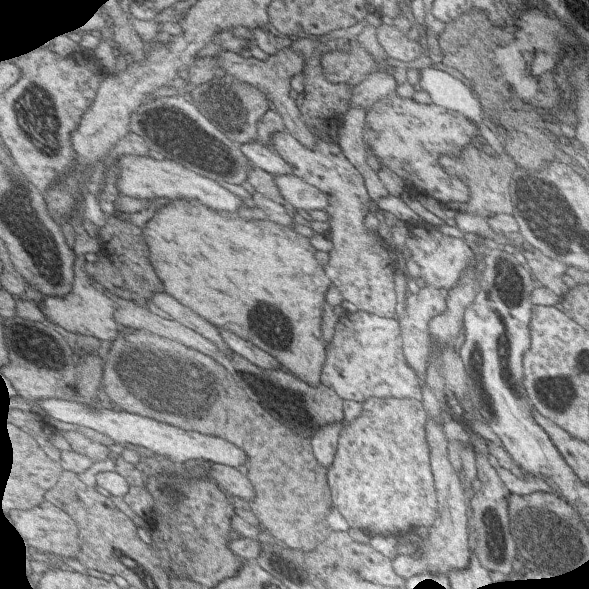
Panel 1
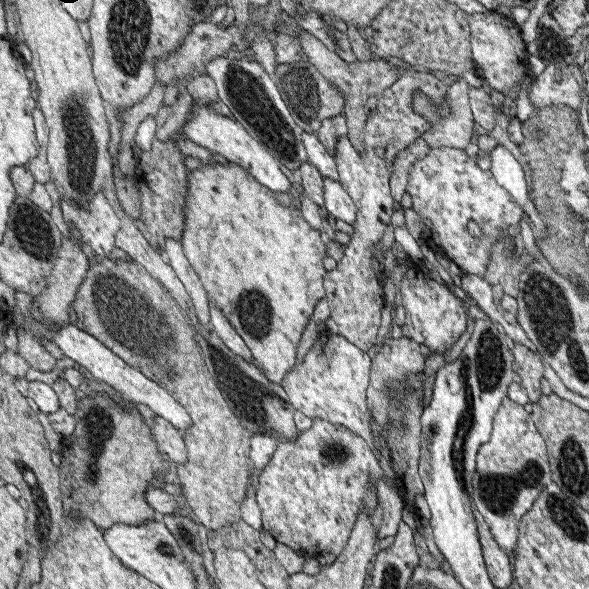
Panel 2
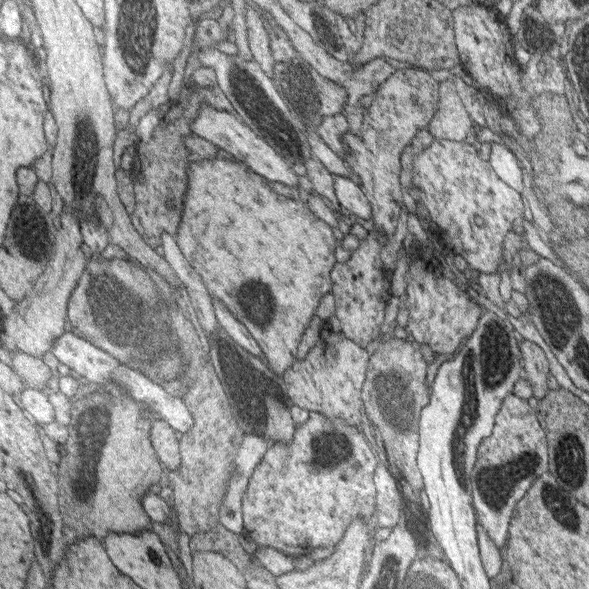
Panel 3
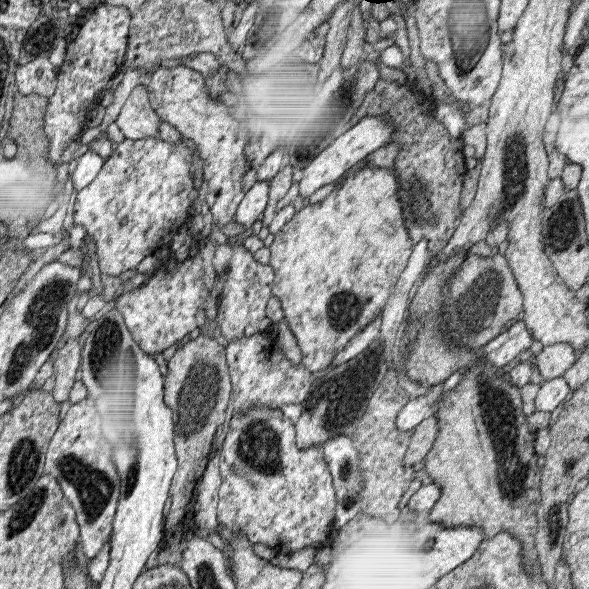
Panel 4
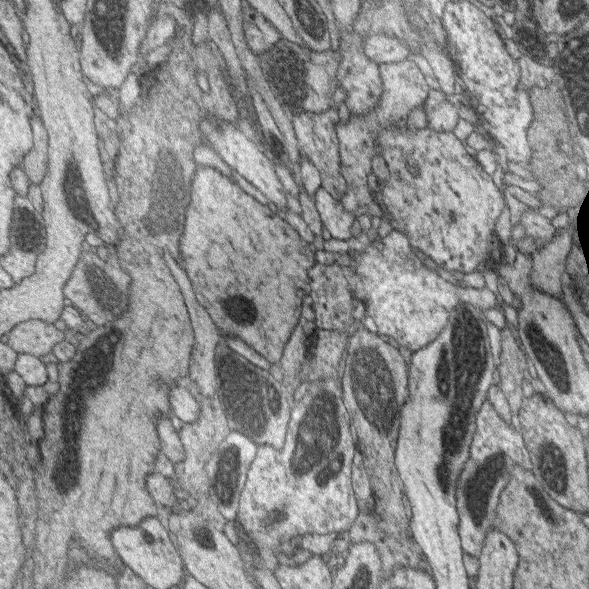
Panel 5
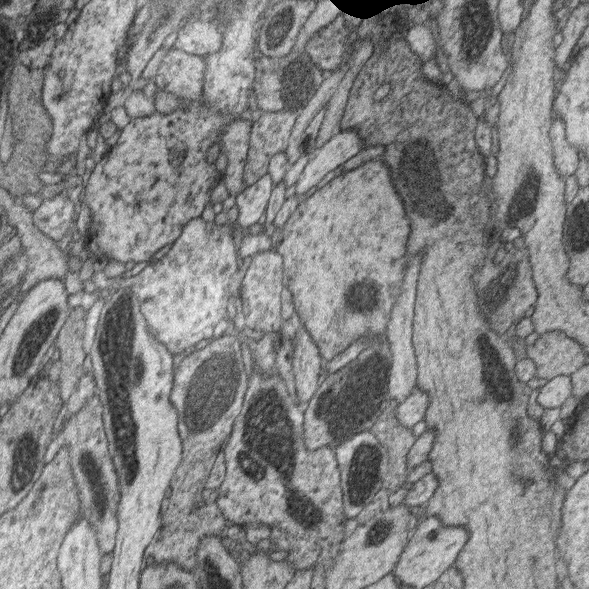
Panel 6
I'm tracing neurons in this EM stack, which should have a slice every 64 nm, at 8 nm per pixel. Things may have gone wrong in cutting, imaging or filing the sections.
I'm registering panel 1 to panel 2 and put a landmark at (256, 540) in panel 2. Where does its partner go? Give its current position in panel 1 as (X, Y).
(345, 542)

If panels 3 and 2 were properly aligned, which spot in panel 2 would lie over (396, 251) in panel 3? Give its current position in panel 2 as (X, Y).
(379, 254)

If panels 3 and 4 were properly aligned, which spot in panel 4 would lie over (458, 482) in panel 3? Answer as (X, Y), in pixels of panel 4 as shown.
(131, 488)

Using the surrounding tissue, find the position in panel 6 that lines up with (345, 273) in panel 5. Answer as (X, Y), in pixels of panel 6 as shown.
(242, 268)

